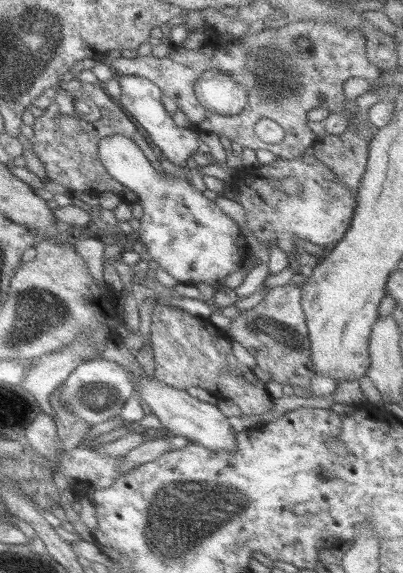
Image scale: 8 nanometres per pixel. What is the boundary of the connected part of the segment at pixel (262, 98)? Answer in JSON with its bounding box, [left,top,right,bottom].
[98,20,381,153]

